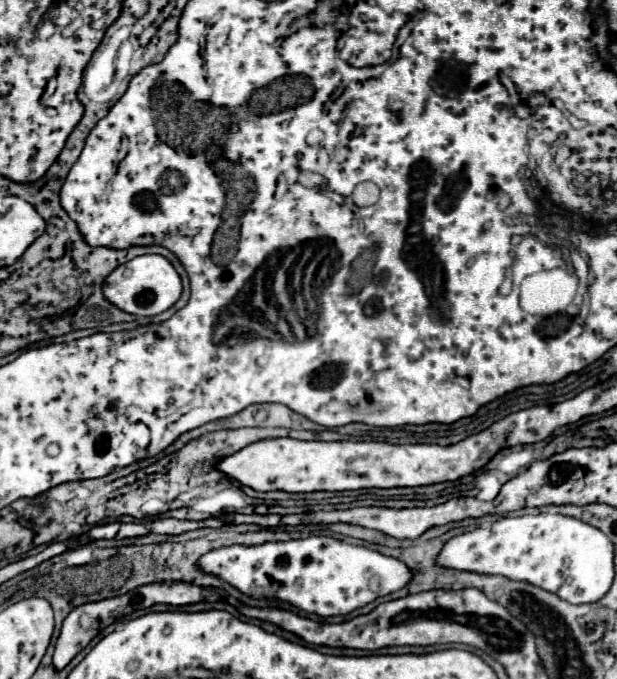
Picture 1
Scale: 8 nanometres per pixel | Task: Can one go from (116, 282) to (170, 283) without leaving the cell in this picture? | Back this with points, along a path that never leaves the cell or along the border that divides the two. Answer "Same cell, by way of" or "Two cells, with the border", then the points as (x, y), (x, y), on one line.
Same cell, by way of (143, 281)

